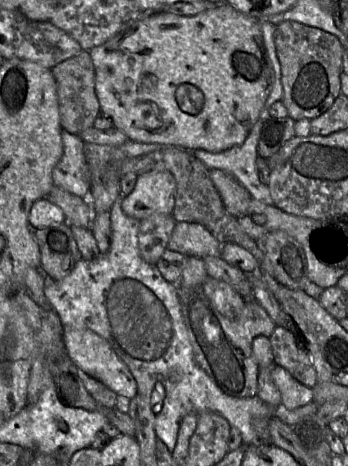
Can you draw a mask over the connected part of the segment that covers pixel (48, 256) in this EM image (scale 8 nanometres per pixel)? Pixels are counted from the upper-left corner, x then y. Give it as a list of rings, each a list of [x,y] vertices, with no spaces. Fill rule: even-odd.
[[[68,223],[34,230],[34,237],[40,251],[40,269],[54,281],[68,276],[82,258]]]

